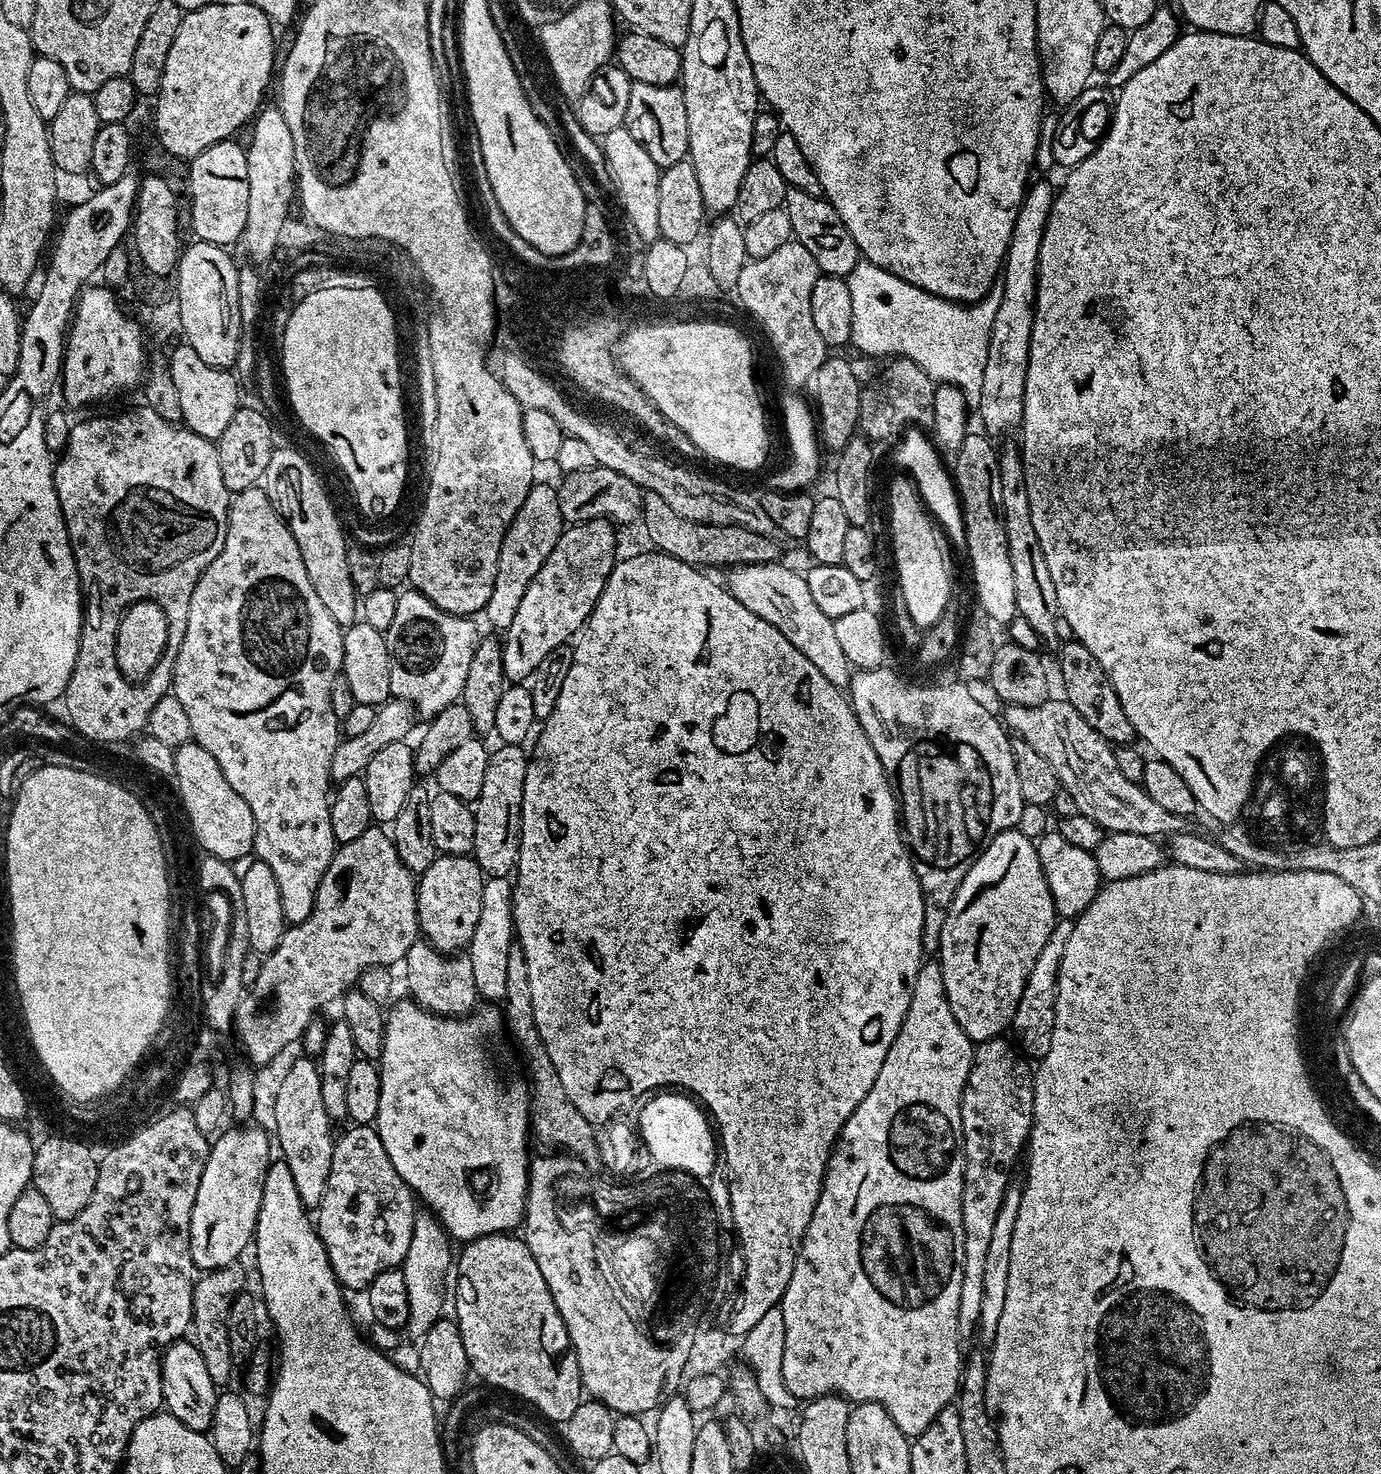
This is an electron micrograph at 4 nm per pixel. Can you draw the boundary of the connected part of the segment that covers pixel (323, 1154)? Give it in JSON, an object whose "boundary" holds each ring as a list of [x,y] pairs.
{"boundary":[[[312,1058],[303,1059],[294,1061],[289,1066],[288,1073],[281,1078],[280,1085],[276,1088],[276,1101],[272,1104],[272,1120],[276,1123],[276,1136],[280,1139],[279,1155],[286,1166],[290,1166],[298,1198],[302,1198],[305,1209],[316,1210],[326,1194],[330,1178],[334,1124],[328,1119],[326,1106],[322,1106],[322,1086],[317,1061]]]}

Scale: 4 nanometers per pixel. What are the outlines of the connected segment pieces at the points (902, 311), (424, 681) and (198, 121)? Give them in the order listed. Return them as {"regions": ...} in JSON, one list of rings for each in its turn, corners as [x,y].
{"regions":[[[[867,262],[856,264],[846,279],[852,303],[851,347],[856,347],[858,351],[865,352],[868,356],[910,359],[918,366],[922,366],[922,370],[937,385],[953,384],[962,392],[969,405],[979,405],[982,374],[986,371],[994,314],[998,314],[998,302],[1002,302],[1002,290],[999,286],[991,288],[974,304],[956,304],[952,300],[938,298],[910,282],[902,282],[902,278],[882,270],[882,266],[874,266]]],[[[407,591],[399,593],[394,618],[383,632],[390,654],[390,690],[392,696],[404,701],[417,717],[431,718],[464,695],[470,658],[474,658],[478,643],[477,621],[438,610],[420,592]]],[[[210,2],[204,8],[184,12],[178,38],[174,38],[174,46],[170,46],[170,54],[166,57],[162,86],[154,100],[159,147],[175,156],[191,158],[218,142],[233,139],[238,128],[255,117],[268,83],[274,80],[272,63],[276,60],[276,44],[272,41],[272,31],[274,25],[268,16],[262,14],[258,6],[250,6],[247,2]]]]}

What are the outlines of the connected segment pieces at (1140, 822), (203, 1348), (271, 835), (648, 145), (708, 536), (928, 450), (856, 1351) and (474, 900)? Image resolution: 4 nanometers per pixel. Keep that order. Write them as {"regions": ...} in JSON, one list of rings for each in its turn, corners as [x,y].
{"regions":[[[[1054,696],[1038,706],[1026,707],[1012,704],[1007,705],[1003,710],[1005,712],[1004,716],[1002,712],[1002,720],[1005,727],[1019,739],[1026,741],[1034,750],[1038,751],[1038,754],[1041,754],[1042,758],[1046,758],[1050,762],[1050,766],[1058,774],[1061,789],[1071,794],[1078,813],[1094,820],[1107,833],[1132,832],[1155,838],[1166,838],[1174,832],[1189,831],[1190,824],[1185,817],[1170,814],[1170,810],[1164,809],[1154,798],[1146,795],[1141,785],[1123,777],[1122,770],[1118,767],[1113,745],[1102,738],[1068,700]]],[[[229,1266],[209,1271],[201,1276],[204,1277],[201,1280],[199,1277],[192,1289],[190,1336],[206,1362],[206,1371],[209,1372],[212,1381],[218,1386],[224,1386],[234,1372],[230,1346],[227,1344],[227,1315],[230,1314],[232,1300],[237,1293],[245,1291],[244,1272],[240,1266]]],[[[263,487],[247,488],[241,492],[235,493],[231,497],[228,505],[228,529],[226,530],[226,542],[222,554],[218,554],[218,558],[214,558],[214,562],[210,562],[210,566],[206,566],[206,570],[198,578],[198,582],[194,586],[194,594],[190,594],[190,610],[186,618],[186,634],[182,638],[182,646],[178,646],[178,654],[174,662],[174,670],[172,671],[172,691],[171,695],[178,698],[178,702],[182,702],[182,707],[186,709],[186,714],[190,718],[190,730],[192,731],[192,740],[202,745],[206,750],[210,750],[210,754],[214,754],[214,762],[218,762],[218,766],[222,766],[222,774],[226,774],[226,782],[230,782],[230,786],[234,786],[234,794],[238,794],[246,801],[246,806],[250,806],[250,814],[254,814],[254,822],[256,823],[256,833],[254,834],[254,855],[257,860],[266,862],[266,866],[270,866],[274,879],[278,882],[278,894],[282,894],[282,914],[285,921],[289,925],[300,924],[306,918],[310,918],[310,914],[314,910],[314,902],[316,901],[316,891],[322,882],[322,878],[326,874],[326,870],[332,861],[332,855],[336,853],[337,842],[334,838],[334,830],[330,827],[330,785],[332,779],[332,759],[336,753],[336,747],[339,746],[342,739],[342,721],[334,714],[334,706],[330,706],[330,690],[334,686],[336,677],[342,672],[342,642],[344,641],[344,633],[342,625],[334,622],[334,618],[330,618],[326,606],[322,606],[322,601],[318,598],[318,593],[314,591],[314,586],[310,582],[310,574],[306,574],[306,562],[302,562],[302,554],[298,550],[298,542],[294,542],[292,532],[288,528],[288,522],[280,517],[274,510],[274,506],[270,502],[270,498],[264,493]]],[[[635,82],[630,90],[630,102],[626,102],[624,126],[654,158],[661,170],[674,166],[674,162],[685,159],[688,154],[688,127],[686,126],[686,102],[684,90],[679,86],[650,86],[646,82]]],[[[644,492],[642,496],[642,525],[644,532],[653,540],[655,547],[664,552],[667,556],[673,556],[679,560],[685,560],[687,564],[693,566],[705,566],[709,564],[712,568],[727,569],[733,564],[770,564],[777,559],[776,545],[777,541],[770,537],[763,537],[762,534],[756,534],[752,530],[744,529],[738,525],[718,526],[692,524],[686,518],[680,518],[674,514],[670,507],[666,506],[662,498],[654,492]]],[[[911,428],[906,430],[895,443],[894,460],[907,475],[912,477],[919,490],[920,497],[924,500],[925,507],[933,516],[933,519],[944,529],[945,535],[955,553],[965,553],[968,548],[966,538],[963,508],[960,507],[959,493],[955,481],[940,460],[941,453],[935,443],[921,429]]],[[[921,963],[918,974],[914,978],[914,990],[910,994],[910,1006],[906,1010],[906,1018],[902,1018],[902,1026],[898,1030],[898,1038],[894,1038],[894,1046],[890,1046],[890,1051],[886,1053],[886,1062],[882,1062],[882,1070],[878,1070],[878,1078],[874,1078],[874,1086],[870,1086],[870,1094],[858,1102],[854,1114],[844,1124],[844,1129],[840,1132],[836,1144],[832,1148],[832,1153],[828,1159],[828,1165],[824,1171],[824,1185],[820,1191],[818,1202],[814,1206],[814,1214],[810,1218],[810,1225],[807,1226],[806,1234],[799,1253],[796,1255],[794,1273],[791,1274],[790,1284],[786,1286],[786,1294],[780,1299],[778,1307],[782,1310],[782,1318],[786,1318],[786,1350],[782,1350],[782,1378],[786,1378],[786,1390],[796,1396],[797,1401],[807,1402],[815,1400],[817,1396],[837,1395],[843,1396],[849,1402],[878,1402],[894,1418],[894,1423],[898,1425],[898,1430],[909,1438],[915,1438],[934,1422],[934,1418],[942,1409],[949,1407],[957,1399],[957,1391],[960,1386],[962,1352],[960,1347],[960,1331],[958,1330],[958,1297],[962,1294],[962,1257],[965,1254],[963,1243],[965,1235],[962,1231],[962,1190],[964,1189],[964,1139],[962,1138],[962,1118],[960,1117],[960,1099],[966,1086],[966,1078],[970,1074],[972,1065],[972,1053],[974,1042],[958,1026],[958,1018],[954,1018],[954,1010],[950,1010],[950,1002],[946,998],[946,982],[942,978],[942,970],[939,963]]],[[[471,855],[441,856],[424,872],[419,873],[416,886],[416,913],[420,919],[423,939],[445,954],[456,954],[467,949],[474,938],[474,926],[478,926],[478,914],[482,914],[482,890],[486,877],[478,862]]]]}

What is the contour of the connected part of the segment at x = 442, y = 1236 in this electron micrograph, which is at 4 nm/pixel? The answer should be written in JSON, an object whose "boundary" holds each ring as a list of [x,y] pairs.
{"boundary":[[[431,1214],[417,1215],[414,1222],[414,1238],[410,1238],[410,1250],[406,1250],[406,1258],[402,1271],[406,1278],[406,1298],[410,1306],[410,1314],[406,1325],[406,1333],[413,1342],[424,1339],[424,1335],[434,1326],[434,1322],[442,1319],[440,1312],[444,1308],[444,1296],[440,1291],[444,1288],[444,1275],[449,1275],[454,1264],[454,1252],[448,1249],[450,1237],[439,1220]]]}

